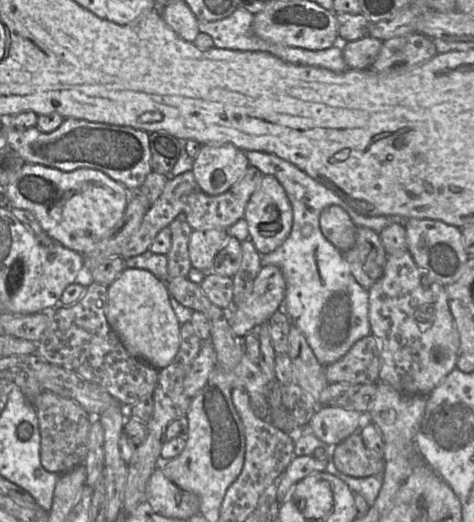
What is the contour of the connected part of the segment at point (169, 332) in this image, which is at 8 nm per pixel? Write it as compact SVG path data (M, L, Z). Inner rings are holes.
M125 268L108 287L106 306L107 321L127 352L162 370L174 360L180 347L180 323L170 304L170 293L166 282L156 278L150 271L138 268Z

